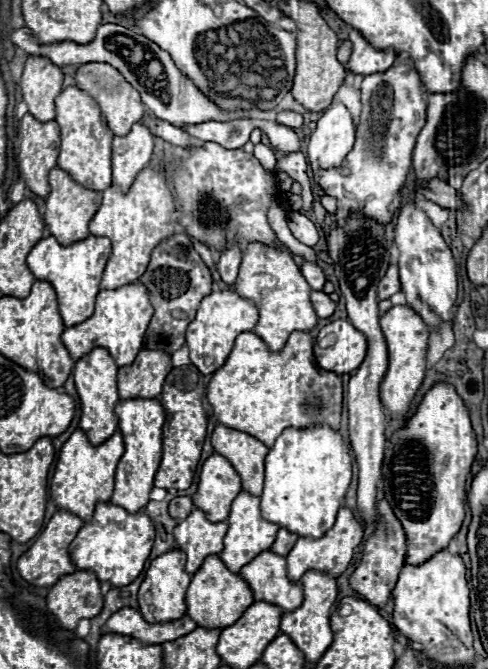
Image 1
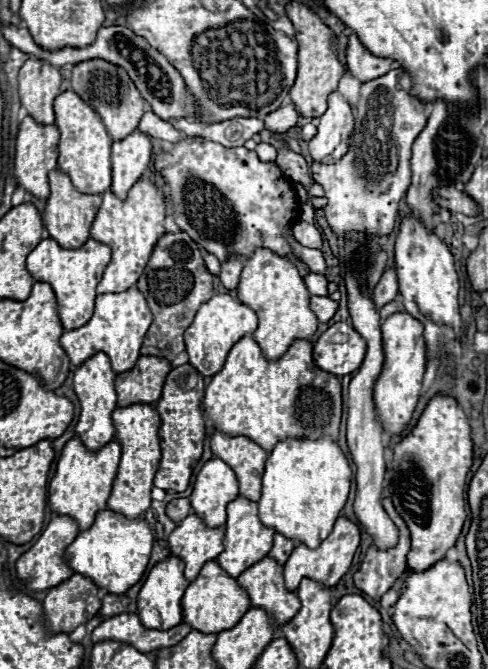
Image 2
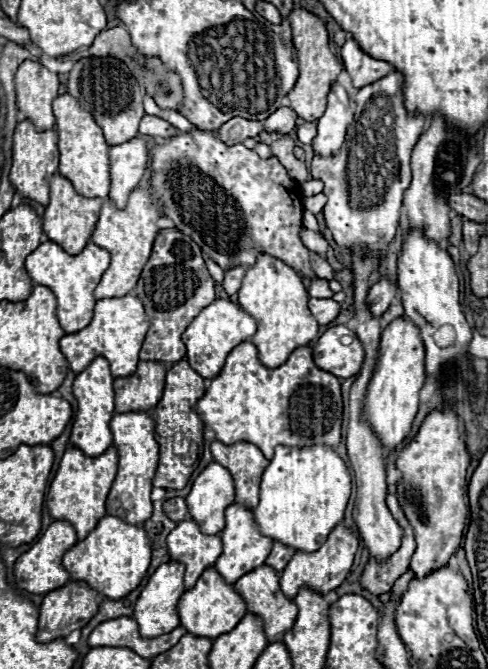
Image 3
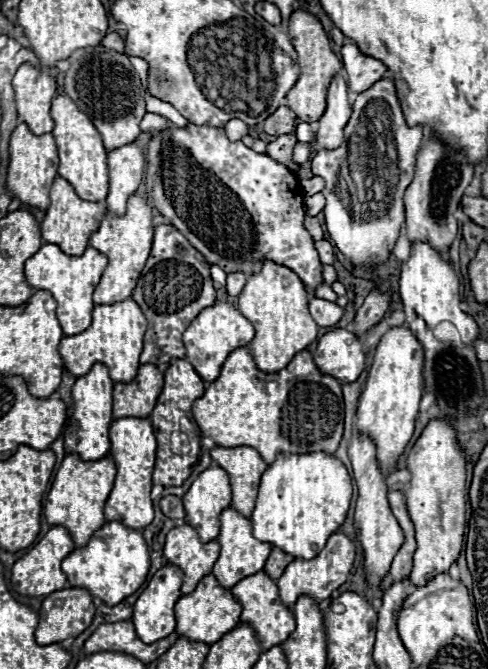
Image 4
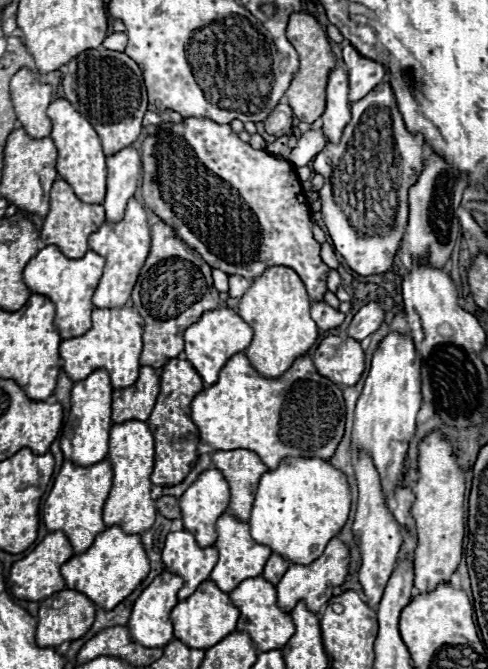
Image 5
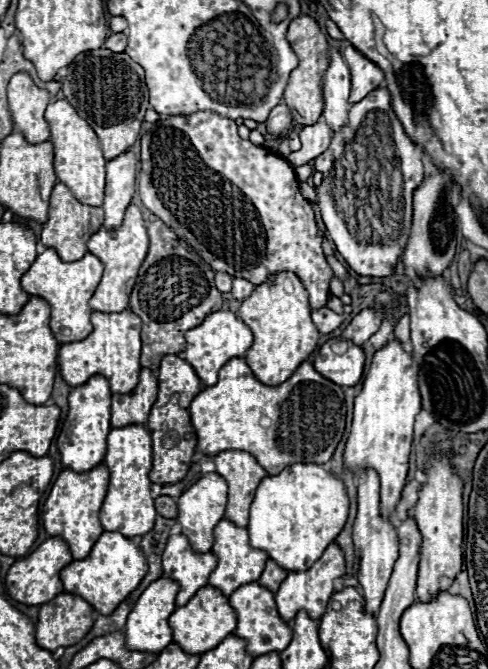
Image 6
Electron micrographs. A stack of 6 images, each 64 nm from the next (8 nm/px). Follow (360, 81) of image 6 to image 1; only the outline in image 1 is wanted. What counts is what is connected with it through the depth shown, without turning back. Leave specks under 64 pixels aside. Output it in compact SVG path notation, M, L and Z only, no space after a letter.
M358 30L350 32L350 42L352 42L352 56L348 68L354 74L368 76L380 70L388 70L388 66L392 66L398 58L398 52L392 48L378 50L372 44L368 44L368 40Z

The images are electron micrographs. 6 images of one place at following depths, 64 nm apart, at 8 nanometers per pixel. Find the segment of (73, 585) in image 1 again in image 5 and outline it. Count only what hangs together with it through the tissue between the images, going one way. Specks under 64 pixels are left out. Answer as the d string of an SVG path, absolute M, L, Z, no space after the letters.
M60 590L50 598L42 600L38 610L38 628L36 628L38 646L60 646L62 642L78 640L92 626L94 612L96 612L94 602L76 590Z

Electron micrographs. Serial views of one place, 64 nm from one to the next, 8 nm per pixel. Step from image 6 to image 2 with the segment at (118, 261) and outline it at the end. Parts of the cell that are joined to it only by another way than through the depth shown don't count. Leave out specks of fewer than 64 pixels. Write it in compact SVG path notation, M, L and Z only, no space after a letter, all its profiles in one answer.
M142 176L132 190L128 192L126 200L120 200L114 192L104 192L104 202L92 222L90 236L98 242L106 242L112 248L112 260L104 270L104 278L98 284L98 294L106 292L120 292L132 288L138 278L142 276L148 258L156 246L156 242L166 234L162 222L166 220L166 196L164 192L148 178Z

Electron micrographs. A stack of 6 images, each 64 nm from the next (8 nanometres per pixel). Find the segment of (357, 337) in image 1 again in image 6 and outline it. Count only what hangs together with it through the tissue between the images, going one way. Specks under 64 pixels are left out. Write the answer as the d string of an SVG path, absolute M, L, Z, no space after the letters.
M330 338L322 344L320 352L314 356L314 368L328 380L338 386L356 386L364 370L364 352L360 346L346 340L348 348L342 354L332 350L334 344L342 342L340 338Z

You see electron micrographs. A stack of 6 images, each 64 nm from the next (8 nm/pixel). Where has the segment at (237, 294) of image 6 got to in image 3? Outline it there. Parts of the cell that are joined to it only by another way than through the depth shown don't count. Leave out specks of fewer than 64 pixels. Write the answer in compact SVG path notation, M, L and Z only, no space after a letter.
M234 266L230 270L224 272L224 280L222 280L222 286L228 294L236 294L240 290L240 284L242 284L242 278L244 278L244 266Z

